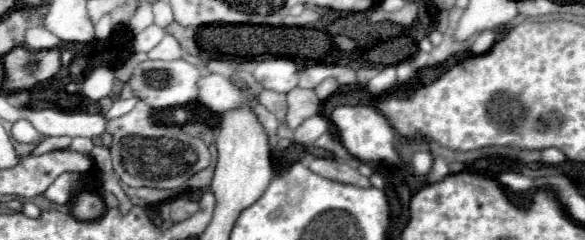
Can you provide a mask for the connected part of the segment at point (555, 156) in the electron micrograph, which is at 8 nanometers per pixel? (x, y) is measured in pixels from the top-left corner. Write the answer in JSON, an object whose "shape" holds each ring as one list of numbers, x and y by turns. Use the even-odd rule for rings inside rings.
{"shape":[[544,149,544,151,540,151,540,155,542,155,542,161,548,165,558,165,558,163,566,161,564,153,558,149]]}

